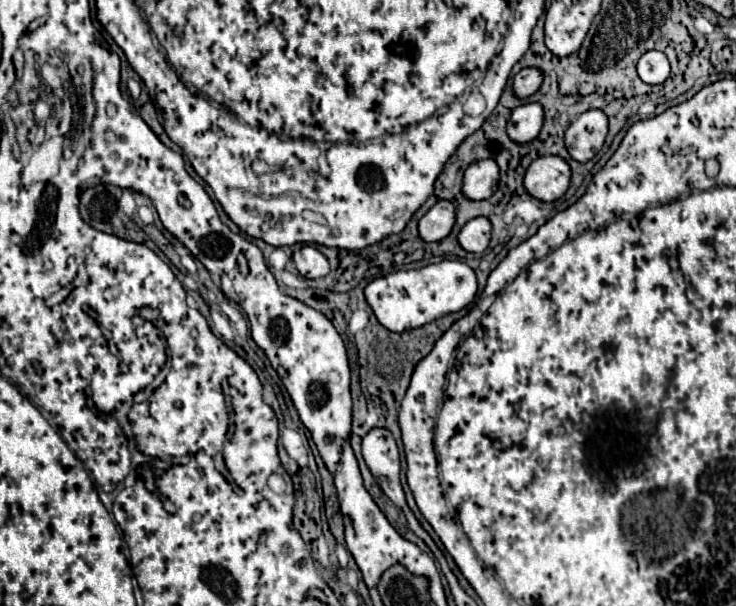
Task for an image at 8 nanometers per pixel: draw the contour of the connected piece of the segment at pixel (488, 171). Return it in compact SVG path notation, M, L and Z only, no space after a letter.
M479 160L473 162L463 174L463 188L461 192L469 200L487 200L497 188L499 168L495 160Z

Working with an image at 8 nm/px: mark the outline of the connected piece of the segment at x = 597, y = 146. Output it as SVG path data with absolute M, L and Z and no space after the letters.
M587 110L569 124L565 146L577 162L587 162L601 150L607 136L607 116L601 110Z

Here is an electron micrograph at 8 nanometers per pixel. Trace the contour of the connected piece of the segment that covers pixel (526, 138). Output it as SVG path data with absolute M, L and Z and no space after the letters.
M523 104L513 110L507 122L507 134L517 144L527 144L537 138L543 126L543 108L539 104Z

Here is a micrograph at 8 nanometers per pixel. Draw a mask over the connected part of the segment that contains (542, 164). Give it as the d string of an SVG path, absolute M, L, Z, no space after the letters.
M541 156L529 164L523 186L533 198L541 202L553 202L565 194L565 190L569 188L569 180L571 170L563 158Z

